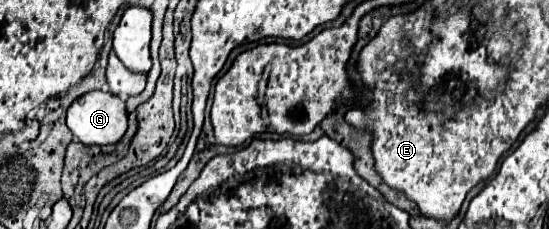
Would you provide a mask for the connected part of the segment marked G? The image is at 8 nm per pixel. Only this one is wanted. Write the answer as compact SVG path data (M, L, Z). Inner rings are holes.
M94 90L88 92L84 96L80 96L78 100L74 100L68 108L68 116L66 116L66 124L72 132L72 136L86 144L86 146L104 146L104 144L116 144L122 134L126 132L128 126L128 118L126 118L126 106L124 100L120 100L118 96L110 94L108 90Z

